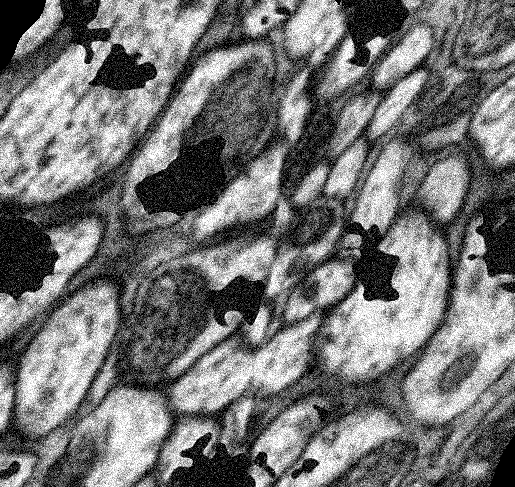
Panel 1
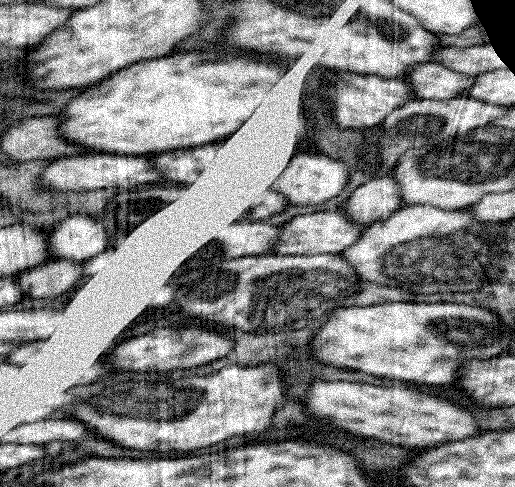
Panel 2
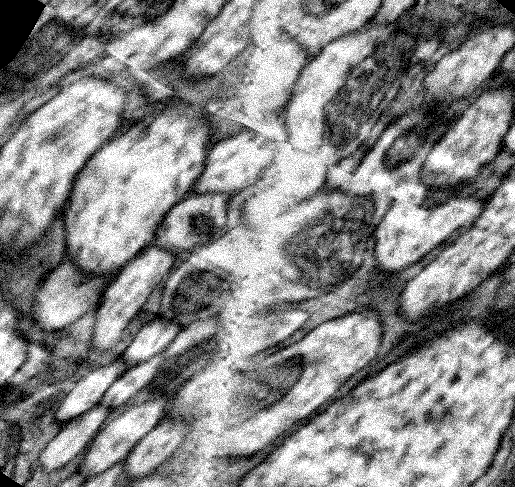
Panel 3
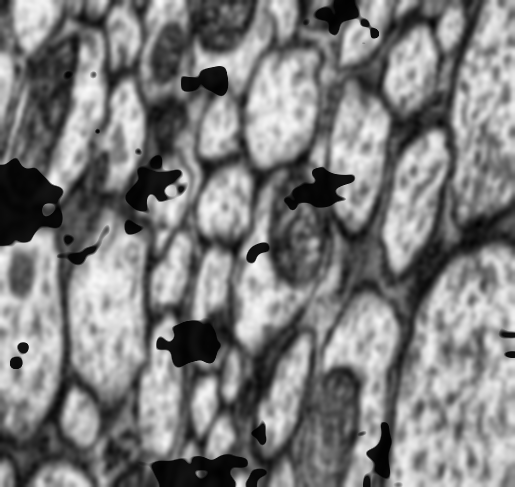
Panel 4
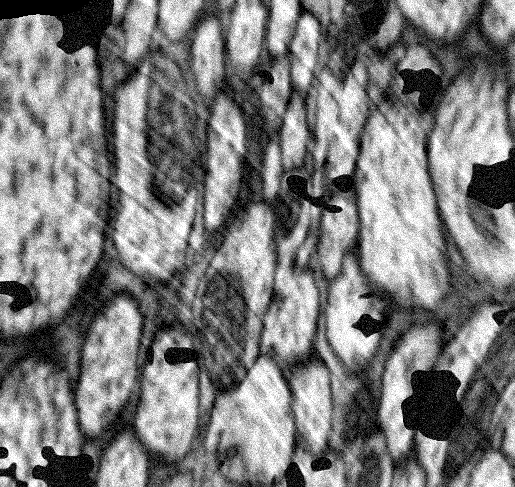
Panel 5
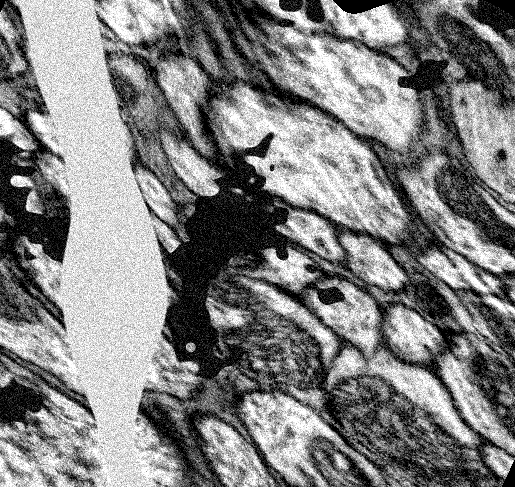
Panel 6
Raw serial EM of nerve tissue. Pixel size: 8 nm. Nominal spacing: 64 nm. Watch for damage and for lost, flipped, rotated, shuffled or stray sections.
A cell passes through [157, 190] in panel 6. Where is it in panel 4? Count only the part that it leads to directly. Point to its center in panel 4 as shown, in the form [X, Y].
[204, 405]

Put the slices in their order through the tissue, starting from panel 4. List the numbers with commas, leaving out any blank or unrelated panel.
4, 5, 1, 3, 2, 6

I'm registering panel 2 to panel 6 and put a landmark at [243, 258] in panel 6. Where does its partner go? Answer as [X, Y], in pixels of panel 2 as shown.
[213, 248]

